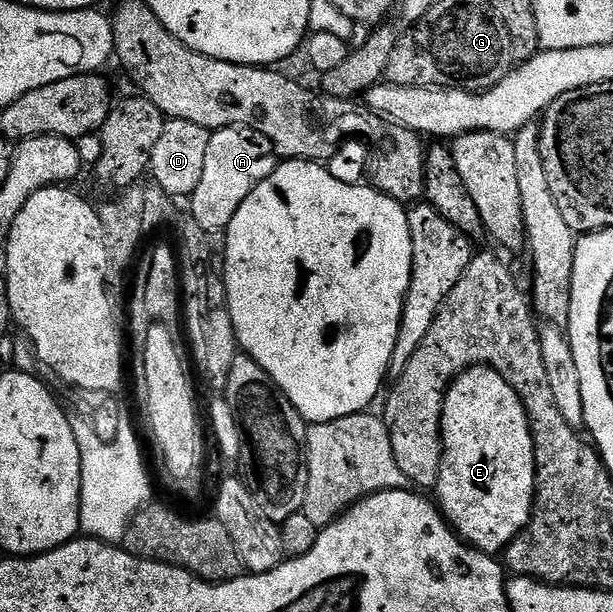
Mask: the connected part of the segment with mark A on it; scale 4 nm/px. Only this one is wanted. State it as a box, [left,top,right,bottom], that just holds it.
[189,126,277,232]

